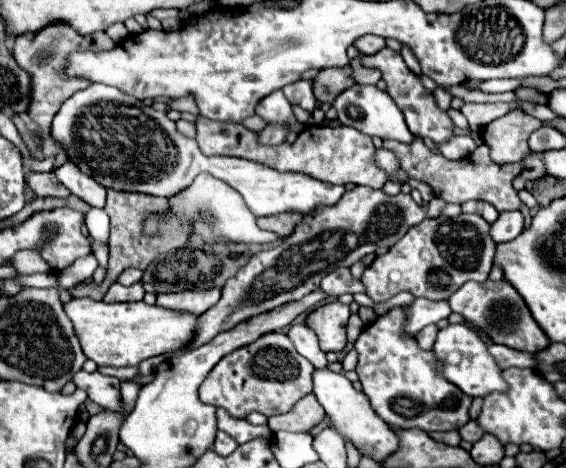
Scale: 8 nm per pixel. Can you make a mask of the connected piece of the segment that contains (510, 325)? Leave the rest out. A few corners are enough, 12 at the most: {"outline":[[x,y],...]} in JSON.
{"outline":[[465,282],[453,312],[495,344],[539,352],[547,336],[509,282]]}

